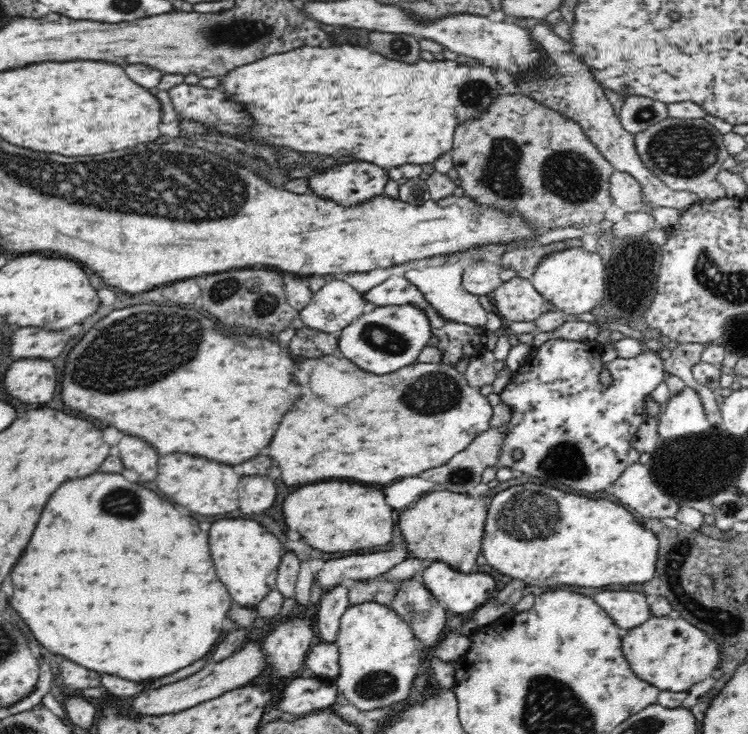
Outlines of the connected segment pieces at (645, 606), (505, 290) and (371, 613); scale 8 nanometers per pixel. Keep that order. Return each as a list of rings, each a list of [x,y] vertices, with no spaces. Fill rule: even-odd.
[[[618,590],[618,592],[600,592],[594,596],[596,602],[606,610],[606,614],[614,619],[616,626],[621,630],[640,626],[651,617],[650,603],[641,592],[628,592],[628,590]]]
[[[516,275],[511,280],[502,281],[494,294],[494,311],[499,317],[504,317],[513,322],[535,322],[545,314],[545,299],[536,291],[531,279],[525,279]]]
[[[368,601],[350,605],[340,617],[341,625],[336,638],[339,650],[340,672],[336,678],[337,692],[344,694],[350,704],[360,710],[372,710],[392,706],[410,696],[412,682],[426,666],[429,651],[416,638],[411,626],[390,606]]]

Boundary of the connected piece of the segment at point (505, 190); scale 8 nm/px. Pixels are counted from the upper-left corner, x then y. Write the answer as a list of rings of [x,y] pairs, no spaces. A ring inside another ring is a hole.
[[[520,92],[494,98],[480,118],[462,122],[454,134],[452,158],[465,196],[484,206],[500,206],[497,209],[506,214],[517,214],[535,230],[599,225],[613,204],[608,182],[615,169],[590,142],[581,126]]]

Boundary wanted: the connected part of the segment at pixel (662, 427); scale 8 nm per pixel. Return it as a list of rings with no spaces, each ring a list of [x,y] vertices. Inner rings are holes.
[[[686,385],[678,394],[667,400],[666,409],[658,418],[659,442],[677,436],[696,434],[710,430],[700,395]]]

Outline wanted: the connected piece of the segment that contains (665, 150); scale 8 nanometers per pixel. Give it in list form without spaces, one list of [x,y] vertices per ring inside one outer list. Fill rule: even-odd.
[[[668,116],[664,120],[649,126],[646,130],[634,133],[633,137],[642,162],[672,190],[690,191],[697,194],[700,200],[716,200],[726,197],[726,188],[715,178],[716,174],[722,170],[722,164],[730,156],[730,153],[724,146],[723,134],[703,118],[679,119]]]

